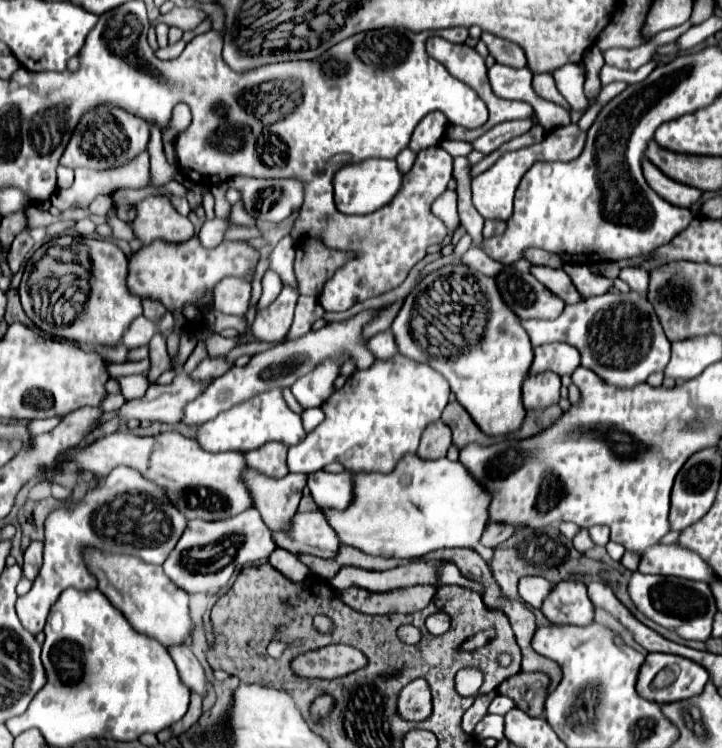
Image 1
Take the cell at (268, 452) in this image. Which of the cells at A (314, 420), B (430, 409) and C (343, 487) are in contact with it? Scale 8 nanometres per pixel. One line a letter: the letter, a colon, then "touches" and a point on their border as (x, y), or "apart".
A: apart
B: touches (285, 460)
C: apart

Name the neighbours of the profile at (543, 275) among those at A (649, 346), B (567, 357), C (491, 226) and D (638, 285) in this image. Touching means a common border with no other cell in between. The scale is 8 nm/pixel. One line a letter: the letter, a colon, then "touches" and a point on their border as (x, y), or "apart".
A: touches (575, 303)
B: apart
C: apart
D: apart

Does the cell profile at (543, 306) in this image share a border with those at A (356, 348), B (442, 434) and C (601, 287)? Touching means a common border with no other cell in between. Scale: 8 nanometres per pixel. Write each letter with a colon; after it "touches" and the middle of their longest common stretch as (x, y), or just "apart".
A: apart
B: apart
C: apart

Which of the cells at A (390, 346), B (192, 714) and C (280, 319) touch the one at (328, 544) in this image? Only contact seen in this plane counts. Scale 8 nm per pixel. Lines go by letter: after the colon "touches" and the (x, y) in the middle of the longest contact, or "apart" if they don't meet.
A: apart
B: apart
C: apart

